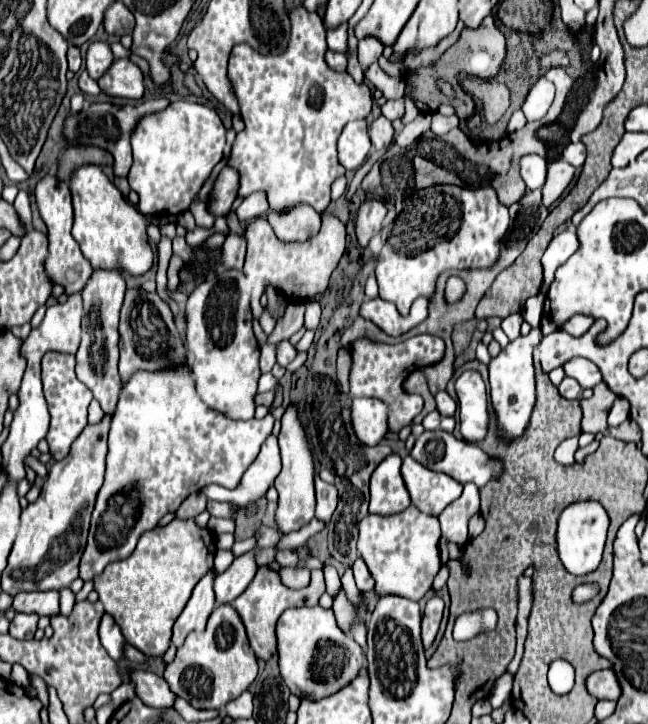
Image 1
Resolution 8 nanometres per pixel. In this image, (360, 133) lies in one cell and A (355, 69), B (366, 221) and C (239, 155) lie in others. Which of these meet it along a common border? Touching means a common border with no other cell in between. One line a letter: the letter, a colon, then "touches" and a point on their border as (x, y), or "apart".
A: apart
B: apart
C: touches (337, 140)

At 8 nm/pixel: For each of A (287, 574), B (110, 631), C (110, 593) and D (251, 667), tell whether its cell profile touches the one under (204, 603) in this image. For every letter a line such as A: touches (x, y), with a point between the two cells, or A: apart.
A: apart
B: apart
C: touches (187, 602)
D: touches (198, 628)

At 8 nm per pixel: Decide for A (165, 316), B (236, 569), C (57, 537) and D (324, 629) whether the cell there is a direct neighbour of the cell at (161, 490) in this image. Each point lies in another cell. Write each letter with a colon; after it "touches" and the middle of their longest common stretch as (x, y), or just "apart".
A: touches (154, 371)
B: apart
C: touches (107, 453)
D: apart

